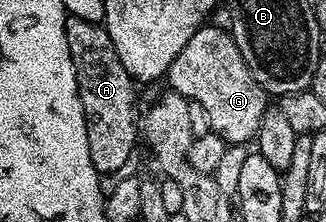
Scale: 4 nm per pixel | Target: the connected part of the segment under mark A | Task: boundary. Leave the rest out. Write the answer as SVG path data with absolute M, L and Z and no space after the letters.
M66 16L65 34L77 76L79 99L85 109L87 147L91 151L91 163L98 175L120 174L120 169L132 157L137 141L139 145L138 86L127 67L119 63L119 51L115 51L111 35L104 24Z

